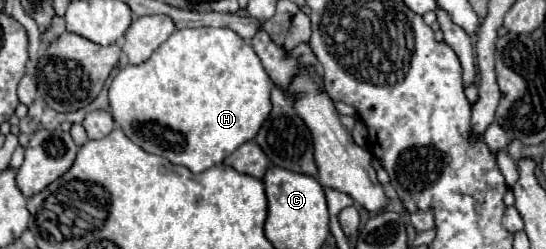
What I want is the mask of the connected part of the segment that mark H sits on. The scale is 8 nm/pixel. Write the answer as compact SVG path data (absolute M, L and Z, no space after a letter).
M181 28L175 30L147 62L121 68L109 86L111 116L117 126L145 152L185 166L193 174L221 164L223 156L229 156L241 144L255 138L271 112L269 94L273 82L255 50L249 44L239 46L239 40L243 38L229 28Z

